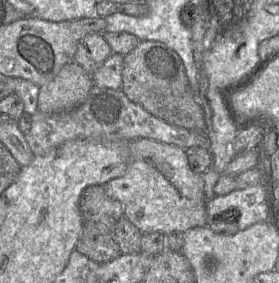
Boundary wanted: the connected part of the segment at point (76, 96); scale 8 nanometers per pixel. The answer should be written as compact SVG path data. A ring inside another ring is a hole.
M73 60L52 81L40 87L38 110L46 113L73 110L86 101L93 85L91 75Z

